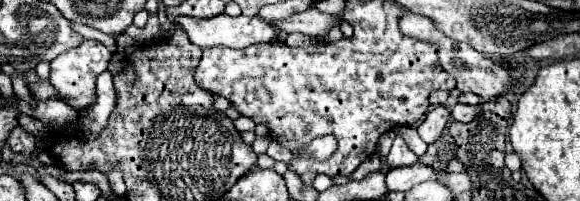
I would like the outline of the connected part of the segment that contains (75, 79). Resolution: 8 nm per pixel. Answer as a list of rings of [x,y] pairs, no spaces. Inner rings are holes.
[[[83,40],[79,46],[63,52],[55,60],[51,60],[49,82],[59,90],[59,94],[63,98],[69,100],[69,106],[83,110],[85,106],[95,102],[95,80],[103,70],[107,70],[109,60],[111,60],[111,52],[101,42]]]

